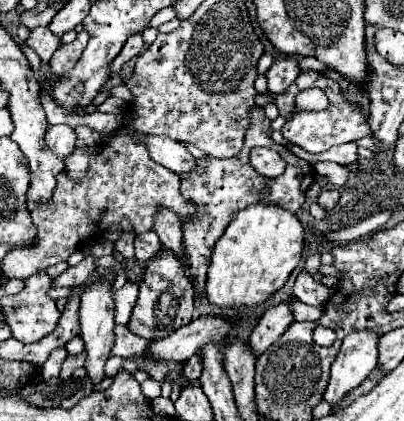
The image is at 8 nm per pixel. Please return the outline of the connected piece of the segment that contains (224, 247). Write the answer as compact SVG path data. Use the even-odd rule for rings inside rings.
M247 206L215 244L207 274L207 300L219 308L255 308L285 286L303 254L303 226L279 206Z

